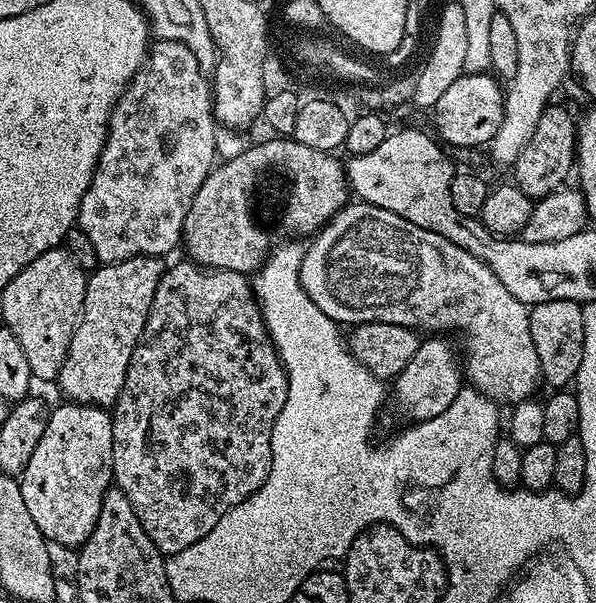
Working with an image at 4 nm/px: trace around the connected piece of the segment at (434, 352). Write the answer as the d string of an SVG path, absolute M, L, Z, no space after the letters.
M433 334L422 339L419 350L415 350L415 358L403 366L403 370L392 381L391 396L397 399L397 408L413 422L434 420L455 398L463 387L463 368L459 363L459 356L453 353L453 348L448 344L448 339Z

